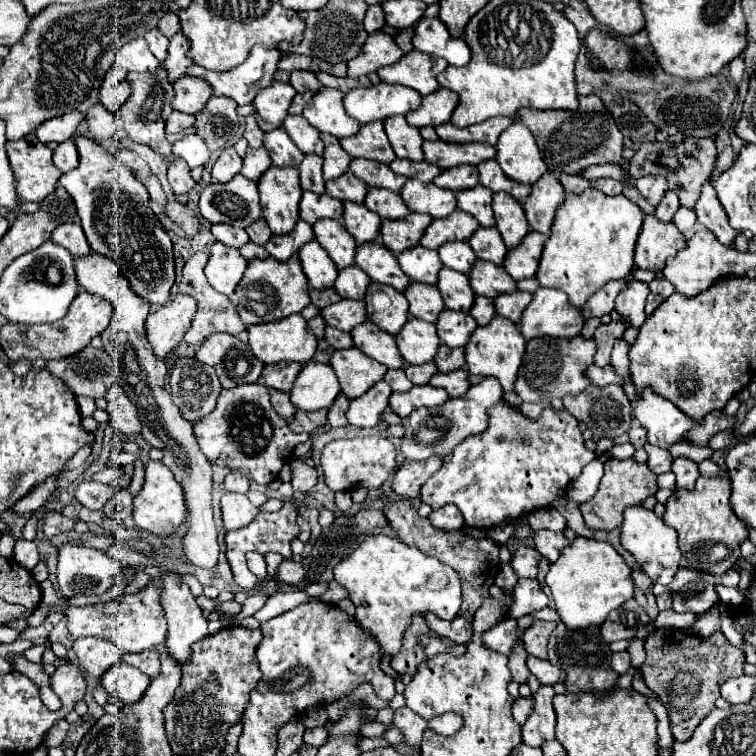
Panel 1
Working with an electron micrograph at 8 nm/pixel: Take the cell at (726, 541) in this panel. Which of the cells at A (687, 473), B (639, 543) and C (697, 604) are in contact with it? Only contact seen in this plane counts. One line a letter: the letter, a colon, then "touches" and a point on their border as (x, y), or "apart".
A: touches (691, 488)
B: touches (676, 535)
C: touches (703, 571)

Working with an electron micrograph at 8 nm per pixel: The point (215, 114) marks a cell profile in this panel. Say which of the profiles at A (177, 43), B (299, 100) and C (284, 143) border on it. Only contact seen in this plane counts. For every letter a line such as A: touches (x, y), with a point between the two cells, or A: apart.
A: apart
B: apart
C: apart

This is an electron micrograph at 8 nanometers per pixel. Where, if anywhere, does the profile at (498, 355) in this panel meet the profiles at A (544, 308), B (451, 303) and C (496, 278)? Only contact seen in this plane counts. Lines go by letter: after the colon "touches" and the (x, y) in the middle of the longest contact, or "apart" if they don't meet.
A: touches (522, 333)
B: apart
C: apart

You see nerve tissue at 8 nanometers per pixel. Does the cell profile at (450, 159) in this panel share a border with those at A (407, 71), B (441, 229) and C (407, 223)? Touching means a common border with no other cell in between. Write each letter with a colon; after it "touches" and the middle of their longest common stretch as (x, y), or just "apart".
A: apart
B: apart
C: apart

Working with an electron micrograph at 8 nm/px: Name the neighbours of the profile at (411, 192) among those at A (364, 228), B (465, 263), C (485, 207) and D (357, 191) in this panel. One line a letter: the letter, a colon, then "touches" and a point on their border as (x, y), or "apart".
A: apart
B: apart
C: touches (456, 200)
D: apart

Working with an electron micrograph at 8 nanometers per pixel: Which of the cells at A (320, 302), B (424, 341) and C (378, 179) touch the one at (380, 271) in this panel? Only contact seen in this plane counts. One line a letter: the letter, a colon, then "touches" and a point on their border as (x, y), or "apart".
A: apart
B: apart
C: apart

